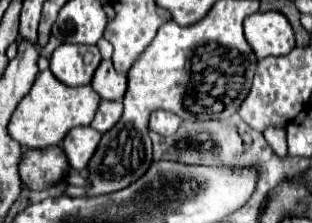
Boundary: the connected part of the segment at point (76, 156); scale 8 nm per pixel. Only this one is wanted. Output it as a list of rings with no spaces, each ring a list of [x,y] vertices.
[[[86,126],[86,128],[74,128],[62,142],[62,148],[68,156],[68,162],[72,168],[82,170],[88,166],[88,162],[92,160],[98,144],[102,140],[102,134],[96,132],[94,128]]]

